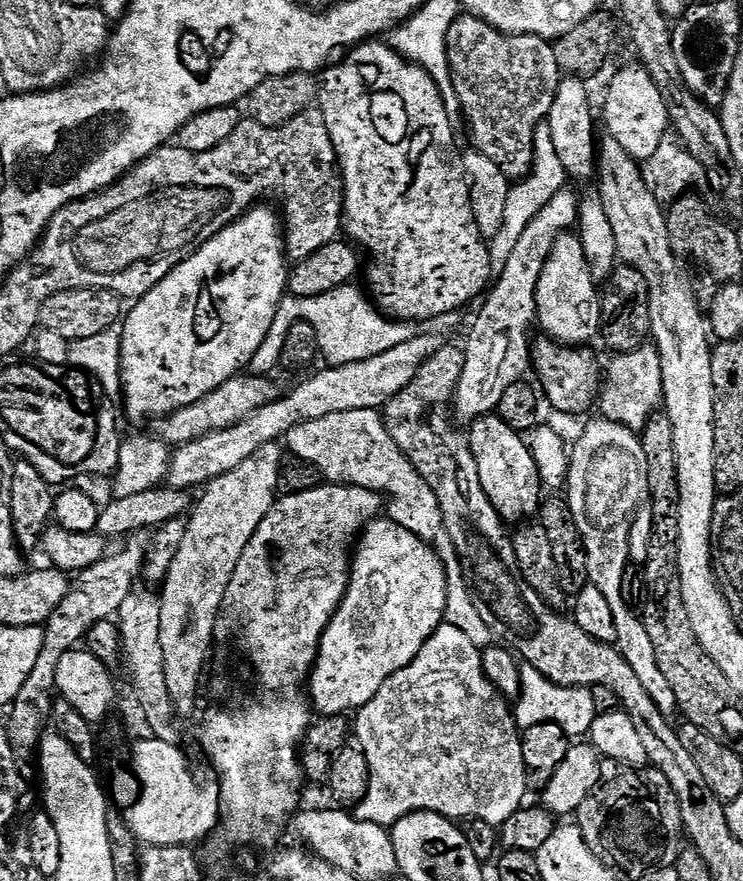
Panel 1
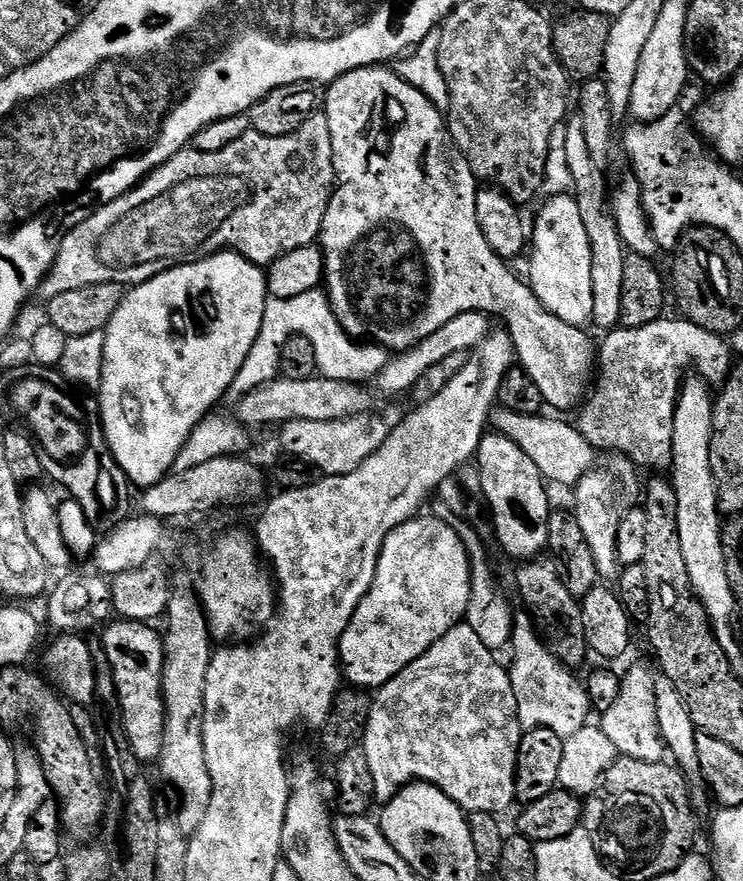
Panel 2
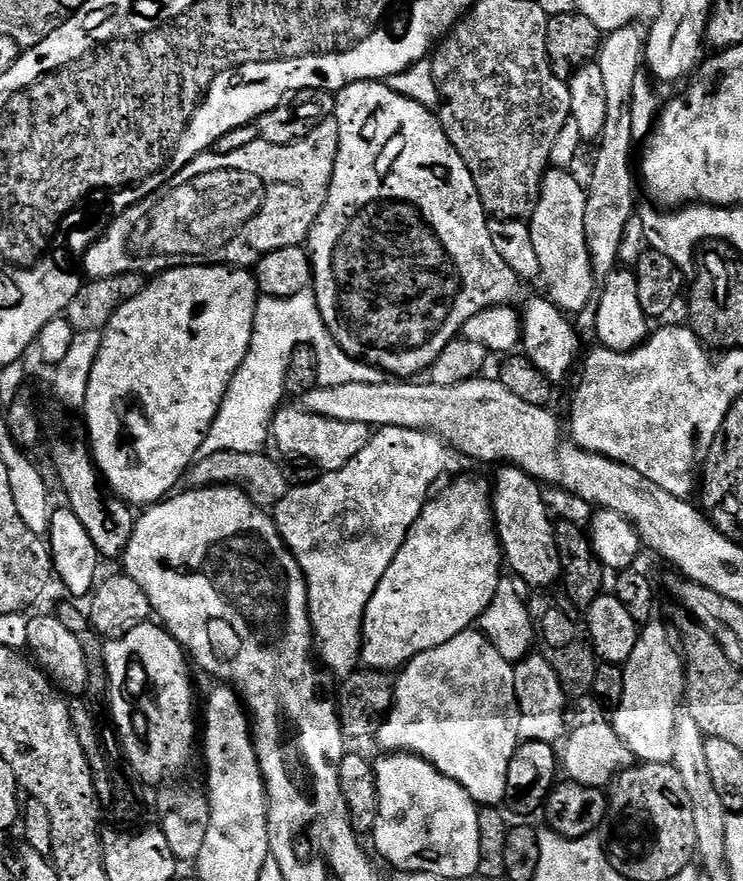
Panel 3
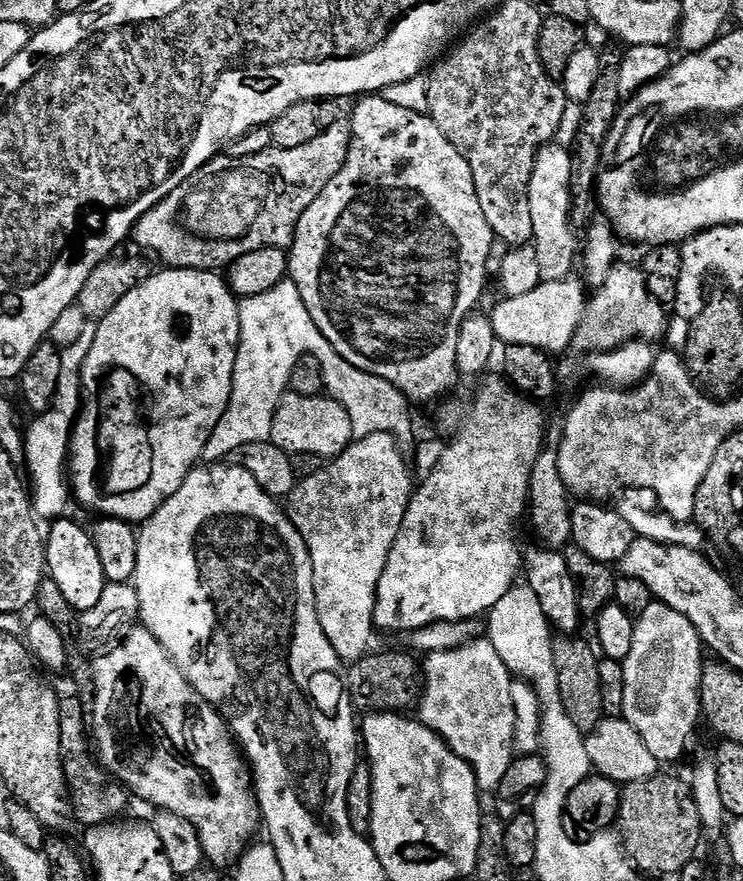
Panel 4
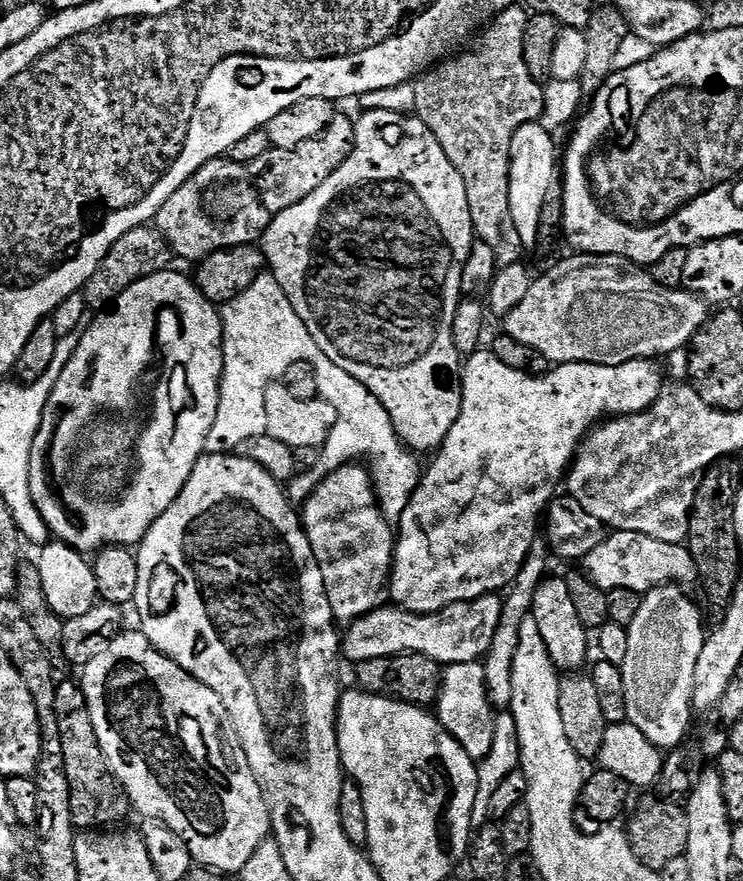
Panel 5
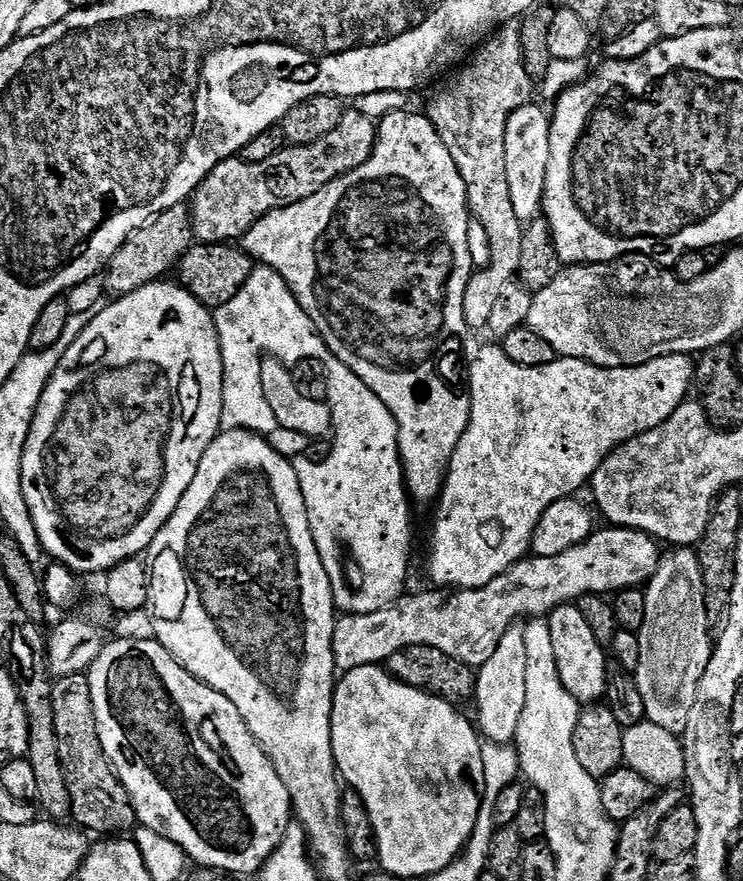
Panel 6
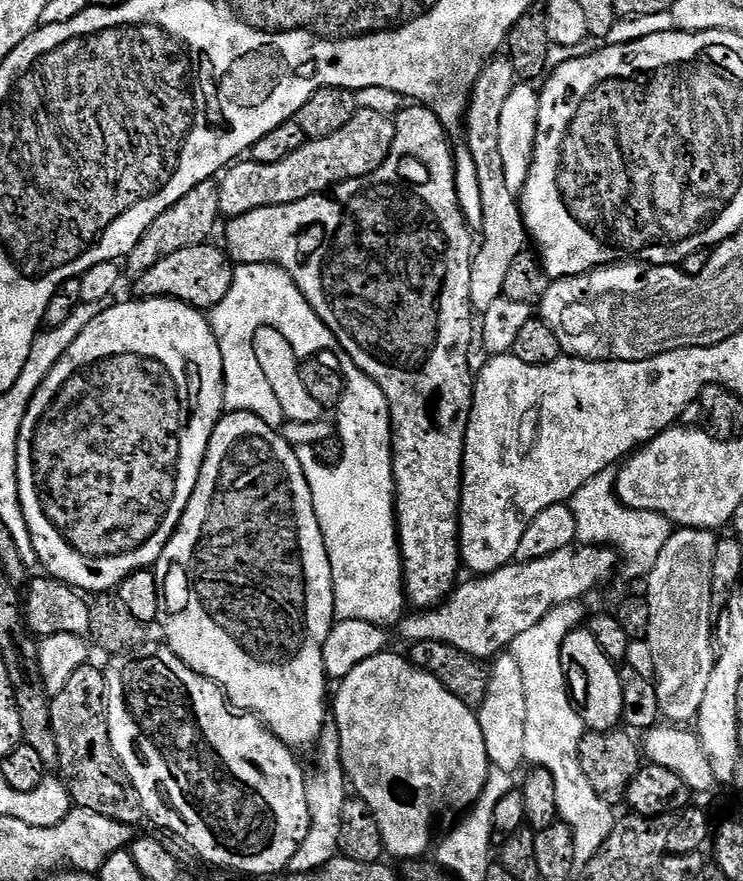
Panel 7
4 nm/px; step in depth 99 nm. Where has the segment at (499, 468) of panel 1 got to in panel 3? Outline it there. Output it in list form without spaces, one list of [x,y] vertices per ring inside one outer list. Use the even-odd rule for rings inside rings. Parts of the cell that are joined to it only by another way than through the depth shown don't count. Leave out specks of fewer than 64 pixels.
[[[500,466],[496,484],[491,485],[492,511],[496,521],[496,534],[500,537],[503,559],[512,567],[513,577],[525,580],[532,590],[548,590],[561,579],[560,559],[556,545],[553,517],[548,517],[548,504],[540,493],[541,485],[529,472],[515,466]]]

